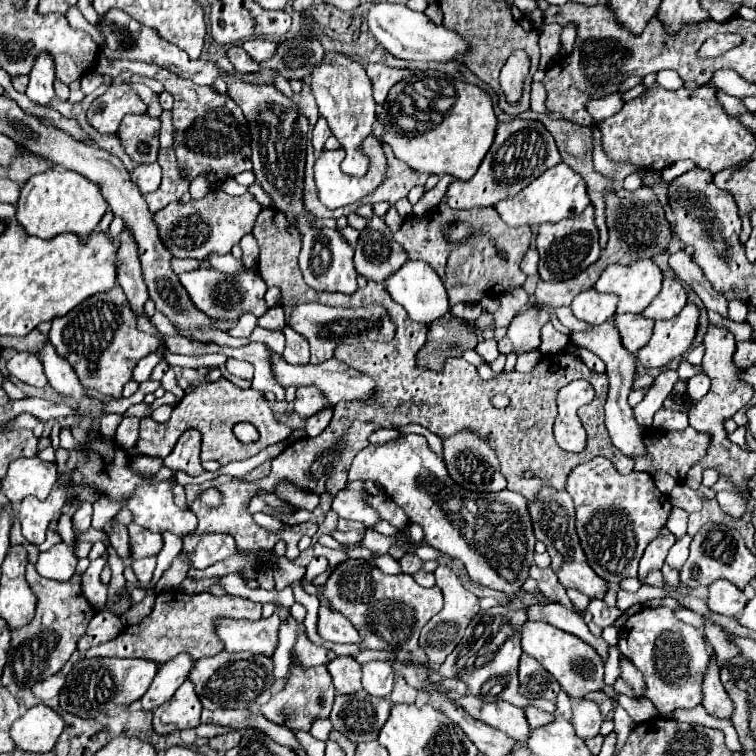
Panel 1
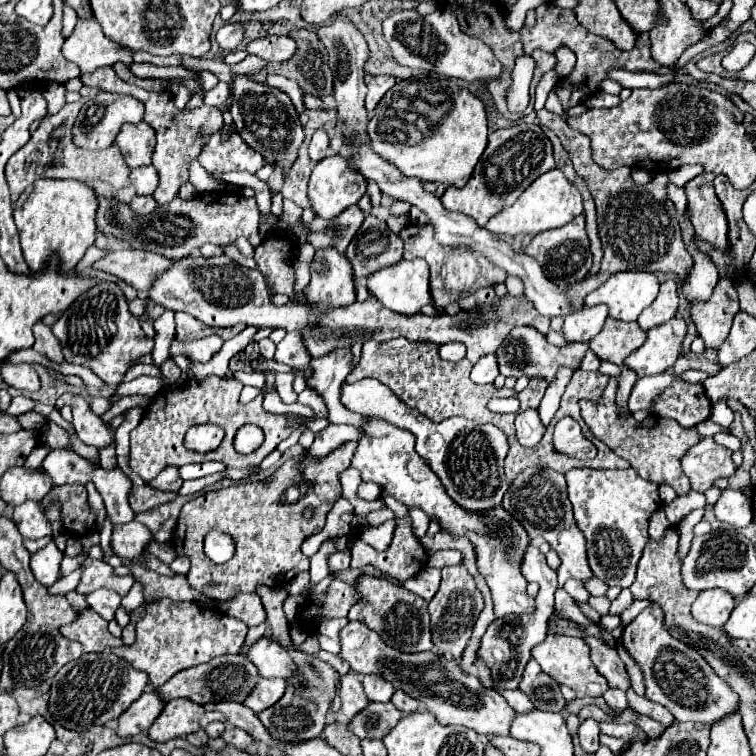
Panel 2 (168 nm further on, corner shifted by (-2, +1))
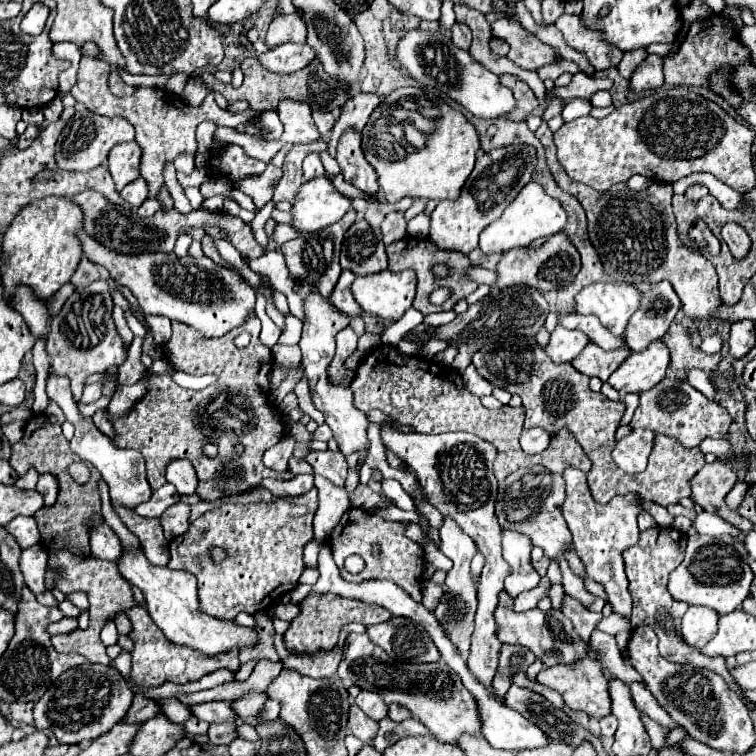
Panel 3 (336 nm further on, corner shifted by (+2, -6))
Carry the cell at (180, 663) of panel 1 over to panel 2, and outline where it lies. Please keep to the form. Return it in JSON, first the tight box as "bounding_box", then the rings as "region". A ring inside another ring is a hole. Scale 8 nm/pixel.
{"bounding_box":[117,688,167,736],"region":[[[149,688],[145,694],[135,700],[121,716],[119,716],[119,726],[117,734],[119,736],[135,736],[143,730],[149,730],[149,724],[155,722],[155,718],[163,712],[163,706],[167,702],[159,700],[159,690]]]}

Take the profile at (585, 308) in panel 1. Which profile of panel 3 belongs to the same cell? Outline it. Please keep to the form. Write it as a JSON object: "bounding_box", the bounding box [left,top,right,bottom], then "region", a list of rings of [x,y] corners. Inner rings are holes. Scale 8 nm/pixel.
{"bounding_box":[545,325,589,363],"region":[[[557,325],[551,333],[549,345],[545,347],[545,353],[553,363],[569,363],[587,347],[587,343],[589,339],[583,331],[569,331]]]}

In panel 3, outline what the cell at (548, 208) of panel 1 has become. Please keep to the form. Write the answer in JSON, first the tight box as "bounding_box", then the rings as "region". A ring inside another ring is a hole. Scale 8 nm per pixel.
{"bounding_box":[479,183,567,255],"region":[[[529,183],[521,189],[521,193],[515,197],[515,201],[503,211],[503,215],[487,225],[483,229],[483,235],[479,239],[479,249],[489,255],[489,253],[507,253],[509,249],[517,247],[527,247],[531,241],[539,237],[551,237],[563,229],[567,221],[567,213],[561,207],[561,203],[553,197],[549,197],[541,185]]]}

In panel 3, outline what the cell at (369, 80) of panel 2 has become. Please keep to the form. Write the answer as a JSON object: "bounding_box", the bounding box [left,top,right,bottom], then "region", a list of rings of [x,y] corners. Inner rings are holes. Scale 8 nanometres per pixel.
{"bounding_box":[327,93,379,157],"region":[[[355,93],[341,109],[341,117],[339,121],[335,123],[335,127],[331,129],[331,133],[328,140],[327,150],[331,157],[337,155],[337,143],[343,135],[343,131],[349,131],[349,129],[356,129],[361,132],[367,124],[369,115],[373,113],[373,109],[379,105],[379,95],[375,93]]]}

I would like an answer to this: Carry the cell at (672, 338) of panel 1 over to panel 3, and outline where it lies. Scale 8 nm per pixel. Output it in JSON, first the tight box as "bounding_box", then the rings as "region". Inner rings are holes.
{"bounding_box":[607,341,669,393],"region":[[[653,341],[645,351],[631,353],[607,383],[625,393],[643,393],[653,389],[667,371],[669,349],[663,341]]]}

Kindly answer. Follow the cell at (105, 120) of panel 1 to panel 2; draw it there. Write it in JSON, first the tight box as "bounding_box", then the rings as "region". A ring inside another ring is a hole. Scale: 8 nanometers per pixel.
{"bounding_box":[73,92,143,150],"region":[[[101,92],[83,104],[83,108],[75,120],[75,126],[73,126],[73,142],[81,148],[103,150],[115,142],[115,136],[119,134],[119,130],[125,122],[141,122],[141,120],[143,120],[143,104],[139,100],[135,100],[133,96]]]}

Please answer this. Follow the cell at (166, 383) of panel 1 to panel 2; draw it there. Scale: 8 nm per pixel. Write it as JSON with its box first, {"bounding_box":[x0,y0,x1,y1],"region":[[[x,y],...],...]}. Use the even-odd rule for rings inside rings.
{"bounding_box":[124,364,163,382],"region":[[[137,364],[131,367],[128,370],[127,374],[125,374],[124,382],[130,382],[131,380],[141,375],[156,375],[160,379],[163,378],[163,376],[161,376],[161,372],[158,366],[148,364]]]}

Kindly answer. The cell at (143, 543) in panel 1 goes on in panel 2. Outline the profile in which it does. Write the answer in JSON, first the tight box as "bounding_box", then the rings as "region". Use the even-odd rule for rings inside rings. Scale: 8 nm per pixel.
{"bounding_box":[111,520,153,558],"region":[[[133,520],[131,524],[121,524],[113,528],[111,546],[119,558],[135,558],[145,552],[151,540],[153,532],[145,524]]]}

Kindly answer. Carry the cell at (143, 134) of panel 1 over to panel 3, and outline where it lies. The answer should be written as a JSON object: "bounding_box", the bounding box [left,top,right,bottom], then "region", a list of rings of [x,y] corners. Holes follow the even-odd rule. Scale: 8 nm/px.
{"bounding_box":[107,141,141,191],"region":[[[135,141],[119,143],[111,149],[107,159],[107,169],[115,181],[117,191],[121,191],[127,183],[139,177],[139,161],[141,161],[141,151]]]}

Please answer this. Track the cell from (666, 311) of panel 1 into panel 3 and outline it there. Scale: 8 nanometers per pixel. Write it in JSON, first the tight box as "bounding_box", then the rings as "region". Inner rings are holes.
{"bounding_box":[625,281,681,351],"region":[[[661,281],[641,295],[641,305],[631,315],[625,329],[625,343],[631,351],[643,351],[649,343],[661,339],[681,309],[681,301],[671,283]]]}

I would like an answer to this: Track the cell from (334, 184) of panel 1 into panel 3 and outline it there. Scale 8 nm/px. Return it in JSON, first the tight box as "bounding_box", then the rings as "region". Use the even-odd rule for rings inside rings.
{"bounding_box":[291,177,351,233],"region":[[[317,177],[303,183],[291,201],[291,227],[299,233],[313,233],[337,223],[349,209],[351,201],[327,177]]]}

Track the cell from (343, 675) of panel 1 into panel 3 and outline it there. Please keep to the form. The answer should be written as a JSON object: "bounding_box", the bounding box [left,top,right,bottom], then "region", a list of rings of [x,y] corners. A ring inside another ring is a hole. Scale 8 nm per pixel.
{"bounding_box":[349,705,379,745],"region":[[[355,705],[349,709],[349,729],[355,737],[359,737],[365,745],[373,745],[371,739],[375,737],[375,731],[379,729],[379,725],[369,719],[367,715],[363,715],[361,709],[357,709]]]}

